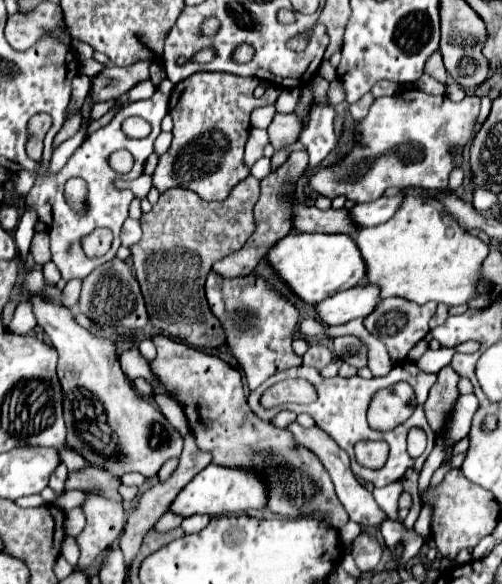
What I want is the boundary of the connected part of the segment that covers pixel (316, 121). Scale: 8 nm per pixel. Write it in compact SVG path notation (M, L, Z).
M317 107L309 119L307 129L299 137L299 141L309 151L309 165L305 169L305 177L315 165L319 165L327 157L327 153L337 143L337 135L333 131L333 117L335 111L331 111L331 107Z

